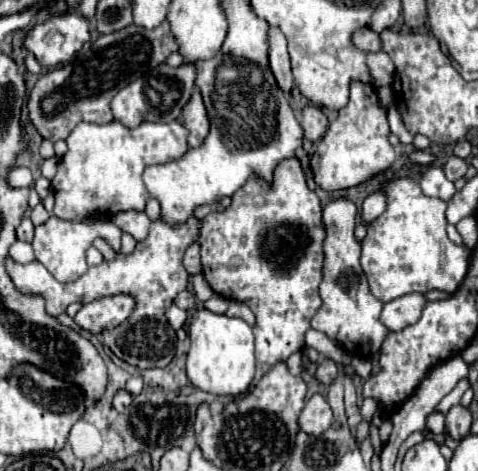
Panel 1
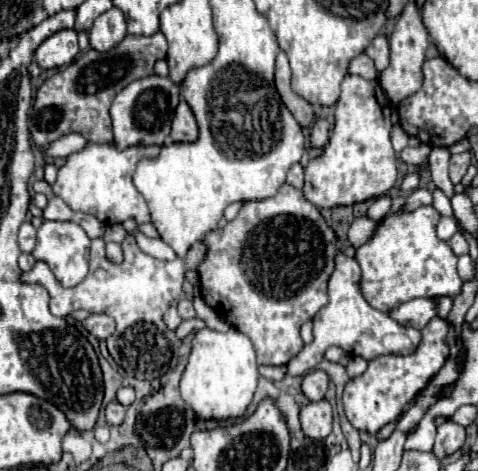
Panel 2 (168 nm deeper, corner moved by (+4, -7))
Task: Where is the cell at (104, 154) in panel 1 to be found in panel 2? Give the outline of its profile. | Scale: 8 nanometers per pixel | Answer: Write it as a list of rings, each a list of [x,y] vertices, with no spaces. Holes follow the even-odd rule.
[[[88,144],[84,150],[70,154],[66,164],[58,170],[58,178],[52,184],[52,192],[62,198],[72,210],[92,214],[104,224],[122,224],[128,218],[136,218],[138,224],[150,222],[148,206],[142,194],[134,188],[132,176],[136,164],[144,156],[156,156],[158,146],[132,146],[118,150],[114,144]]]

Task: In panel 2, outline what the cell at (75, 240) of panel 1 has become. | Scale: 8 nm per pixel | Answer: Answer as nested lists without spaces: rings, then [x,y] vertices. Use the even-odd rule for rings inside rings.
[[[44,220],[44,224],[38,228],[38,242],[32,256],[36,260],[46,262],[62,286],[76,286],[88,274],[88,252],[90,252],[90,238],[78,224]]]

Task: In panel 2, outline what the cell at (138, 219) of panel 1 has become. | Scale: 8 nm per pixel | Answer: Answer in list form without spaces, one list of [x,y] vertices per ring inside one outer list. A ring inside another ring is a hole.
[[[136,232],[134,236],[136,236],[138,246],[140,246],[144,252],[148,252],[150,256],[160,258],[160,260],[174,260],[174,258],[176,258],[174,250],[172,250],[166,242],[162,242],[160,238],[148,238],[148,236],[144,236],[142,232]]]

